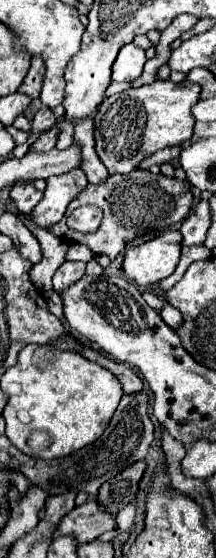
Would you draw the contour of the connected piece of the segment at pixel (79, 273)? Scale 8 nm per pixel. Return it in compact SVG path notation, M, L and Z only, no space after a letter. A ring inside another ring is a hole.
M65 262L53 276L53 286L61 294L85 276L85 262Z

